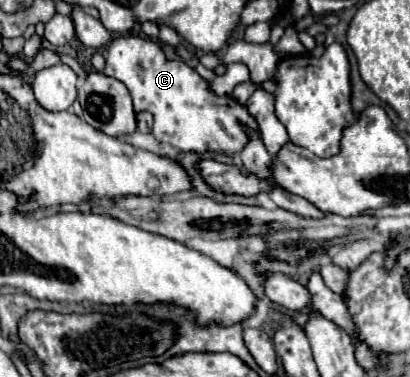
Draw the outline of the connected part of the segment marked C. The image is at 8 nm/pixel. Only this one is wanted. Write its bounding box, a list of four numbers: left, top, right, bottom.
[102,36,258,156]

